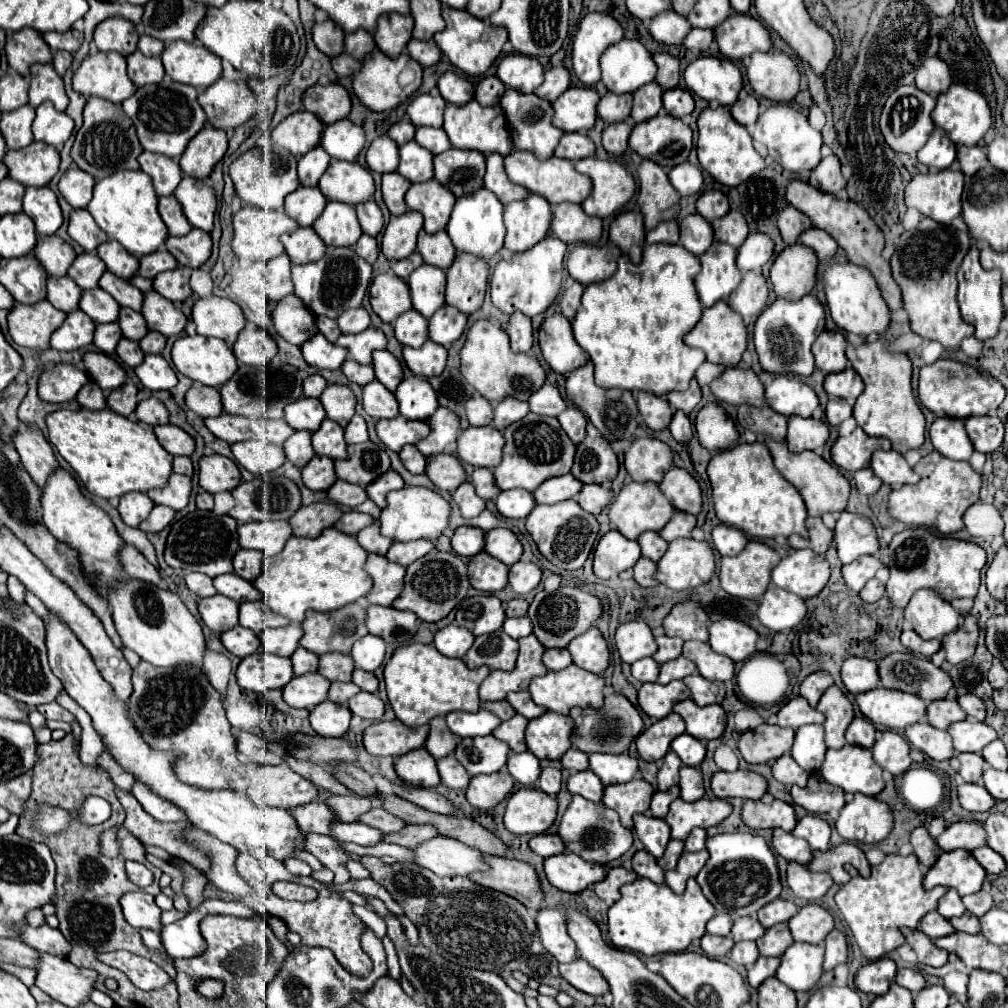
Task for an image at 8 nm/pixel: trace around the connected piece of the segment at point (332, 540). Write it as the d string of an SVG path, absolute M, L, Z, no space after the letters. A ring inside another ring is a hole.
M336 528L324 530L318 538L288 538L284 552L272 558L270 570L262 572L254 586L264 594L266 604L272 612L302 622L306 610L332 612L358 598L366 596L372 588L372 578L364 572L368 552L358 544L356 538L338 532Z

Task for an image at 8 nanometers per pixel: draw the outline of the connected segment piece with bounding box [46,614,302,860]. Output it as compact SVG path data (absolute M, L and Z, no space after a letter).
M48 614L46 618L46 648L52 672L60 678L66 692L90 714L92 726L104 740L106 750L126 772L130 772L142 784L148 784L148 788L152 788L152 792L158 792L160 798L176 804L188 816L188 822L192 826L226 844L232 844L238 852L246 850L256 858L260 858L260 852L266 852L276 860L294 858L294 848L300 848L302 834L288 810L276 806L260 808L252 804L252 800L248 800L244 792L192 788L190 784L178 780L172 768L172 764L176 762L176 752L158 752L150 748L144 738L140 738L140 732L136 732L128 716L128 702L116 700L112 686L100 676L94 660L88 656L88 650L54 614Z

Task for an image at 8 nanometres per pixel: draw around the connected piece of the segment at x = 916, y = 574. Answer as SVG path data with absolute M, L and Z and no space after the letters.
M906 528L898 532L890 542L890 580L886 584L886 596L898 608L906 608L912 594L920 588L930 588L944 600L974 598L980 586L980 570L986 564L986 552L974 542L936 536L926 528Z

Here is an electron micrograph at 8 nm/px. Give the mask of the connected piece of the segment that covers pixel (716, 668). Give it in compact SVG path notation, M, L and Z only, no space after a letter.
M684 642L682 656L692 660L698 666L698 672L708 680L726 682L734 678L734 662L728 656L714 652L706 642Z

